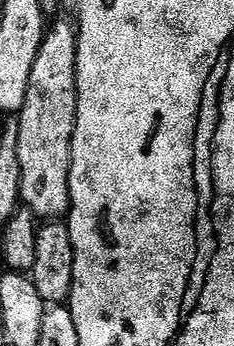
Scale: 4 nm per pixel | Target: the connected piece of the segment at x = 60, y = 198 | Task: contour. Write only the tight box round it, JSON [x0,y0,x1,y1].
[16,16,77,219]

